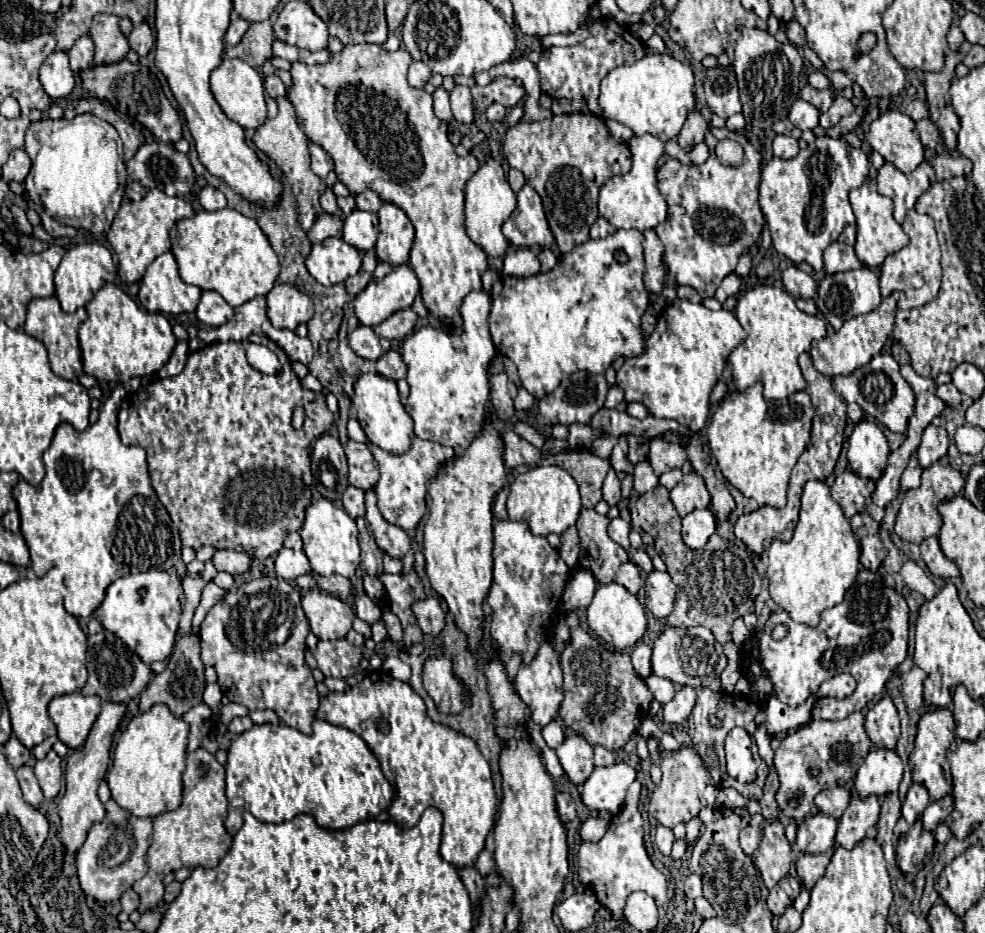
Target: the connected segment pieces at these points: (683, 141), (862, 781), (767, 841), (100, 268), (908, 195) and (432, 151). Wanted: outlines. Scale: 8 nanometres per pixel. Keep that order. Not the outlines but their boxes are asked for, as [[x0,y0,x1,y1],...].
[[678,108,708,150],[854,748,904,798],[756,820,790,888],[54,242,116,312],[878,162,934,224],[288,44,488,318]]

